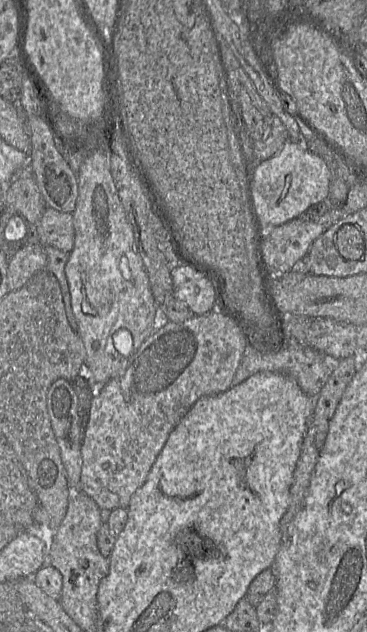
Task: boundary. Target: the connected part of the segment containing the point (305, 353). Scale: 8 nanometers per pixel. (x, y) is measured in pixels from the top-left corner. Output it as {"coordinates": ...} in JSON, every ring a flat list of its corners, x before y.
{"coordinates":[[248,341,248,347,235,373,232,386,238,385,261,372,280,373,294,379,309,396,317,397,337,367,338,361,300,343,282,343,281,348,275,348,272,352,261,352,255,349,251,342]]}

